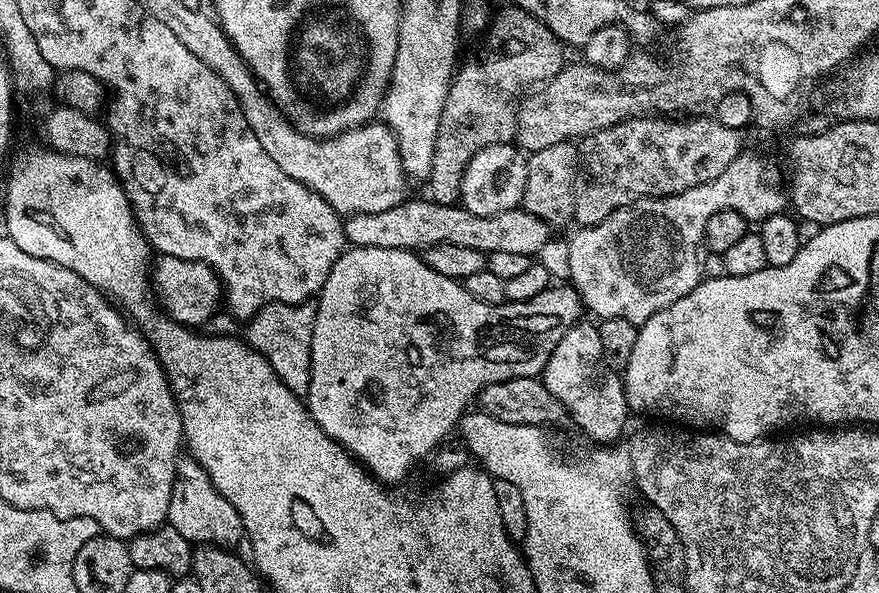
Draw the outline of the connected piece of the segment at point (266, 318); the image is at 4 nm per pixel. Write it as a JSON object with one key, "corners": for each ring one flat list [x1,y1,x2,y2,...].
{"corners":[[315,303,306,304,265,304,256,311,247,325,247,339,252,349,262,353,278,378,290,391,297,394,307,393,310,382,310,342,314,334]]}

